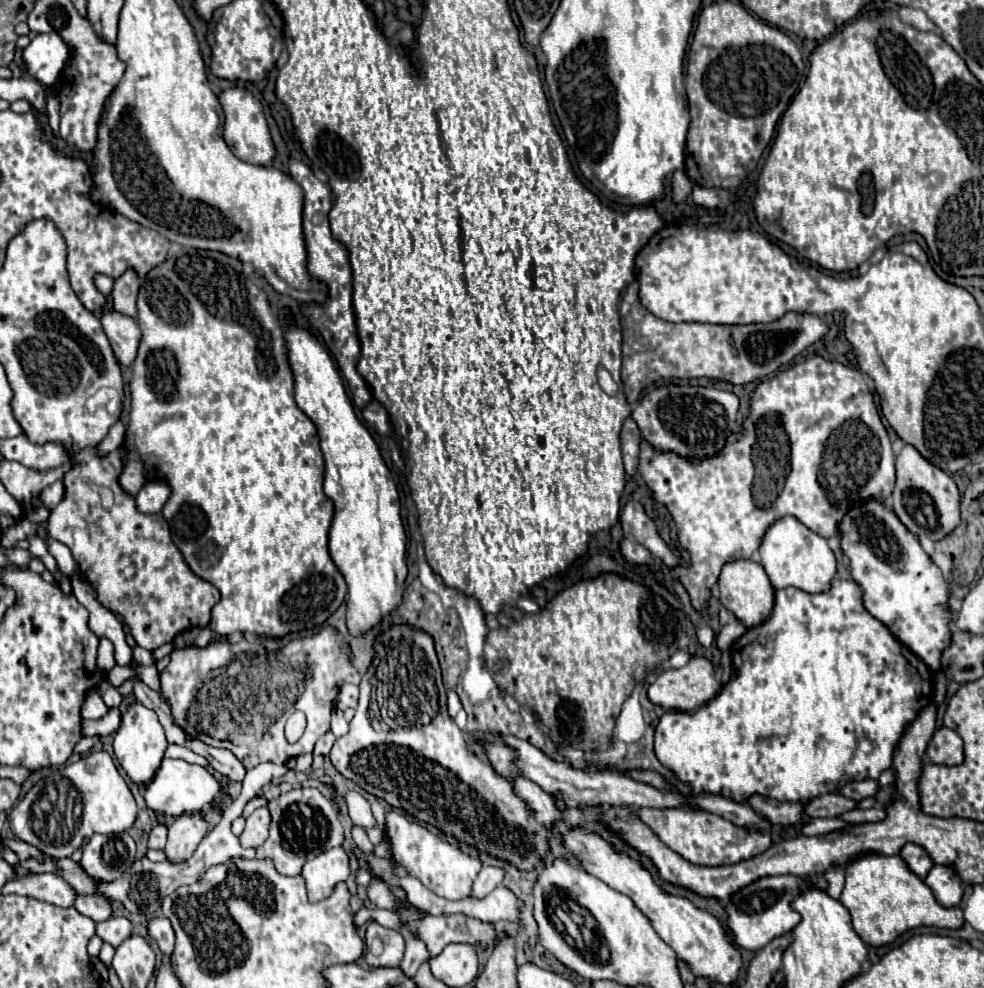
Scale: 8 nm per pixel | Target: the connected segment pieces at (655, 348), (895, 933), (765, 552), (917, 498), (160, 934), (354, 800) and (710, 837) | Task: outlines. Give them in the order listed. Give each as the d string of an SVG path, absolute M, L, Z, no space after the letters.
M639 282L627 286L619 306L623 326L623 368L621 378L631 406L639 402L641 392L661 378L713 378L731 384L749 384L761 380L783 364L791 362L801 350L817 342L827 324L813 314L785 314L771 324L721 326L721 324L673 324L653 316L639 300Z
M867 854L851 862L851 866L847 866L841 902L851 912L855 932L865 940L865 944L873 948L891 944L907 930L919 928L921 924L959 930L965 922L963 910L959 906L941 906L933 896L933 890L917 874L909 870L901 856Z
M791 516L781 518L767 530L759 554L761 554L761 566L765 568L773 588L777 590L795 586L803 592L819 594L831 588L831 580L837 574L837 560L831 548L827 546L827 540L817 536L807 526L803 526L797 518Z
M905 444L901 454L895 460L897 466L897 482L891 496L891 506L897 518L907 526L907 530L915 536L927 536L933 542L947 538L961 522L961 494L957 484L949 474L941 468L929 464L911 444Z
M155 918L149 922L149 934L157 942L163 954L173 954L175 950L175 930L167 918Z
M349 792L349 794L345 796L345 804L347 804L347 808L349 808L349 818L351 818L351 822L353 822L355 826L361 826L361 828L365 828L365 830L377 826L375 816L373 816L373 812L371 812L371 804L369 804L367 798L363 798L363 796L357 794L357 792Z
M641 808L637 810L637 816L659 836L663 844L667 844L671 850L681 854L691 864L699 866L723 866L723 864L737 864L741 860L749 860L753 856L763 854L773 842L769 834L749 832L745 828L735 826L733 822L709 814L709 812L693 812L693 810L653 810L653 808Z

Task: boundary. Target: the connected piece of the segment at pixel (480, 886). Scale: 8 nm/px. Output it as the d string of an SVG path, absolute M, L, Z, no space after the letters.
M483 868L475 882L473 882L473 888L471 888L471 898L475 900L481 900L485 898L491 890L495 890L499 884L503 882L503 870L499 868Z

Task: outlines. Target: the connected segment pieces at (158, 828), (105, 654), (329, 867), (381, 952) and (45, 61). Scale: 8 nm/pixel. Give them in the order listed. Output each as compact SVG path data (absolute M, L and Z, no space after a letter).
M155 824L149 832L149 848L157 848L163 850L165 848L165 840L167 840L167 828L163 824Z
M101 638L101 644L99 644L99 666L103 666L103 670L107 670L107 672L115 666L113 644L107 638Z
M341 846L315 856L303 866L303 878L307 882L309 900L319 902L331 896L339 882L347 882L349 874L349 854Z
M371 922L365 934L365 962L373 968L395 968L403 958L403 946L403 936L397 930Z
M57 32L37 34L23 50L23 60L29 74L33 74L41 84L47 86L55 86L69 56L71 46Z

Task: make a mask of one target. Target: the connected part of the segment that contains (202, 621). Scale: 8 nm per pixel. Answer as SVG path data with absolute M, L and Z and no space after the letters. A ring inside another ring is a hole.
M97 446L71 454L71 468L63 476L65 496L51 510L47 530L51 538L69 546L73 560L95 588L99 602L129 626L141 648L155 650L185 630L207 626L211 608L221 594L187 566L171 540L165 518L137 510L135 498L119 484L125 462L127 450L123 446L103 456L99 456ZM99 490L113 492L115 500L109 510L103 508Z

